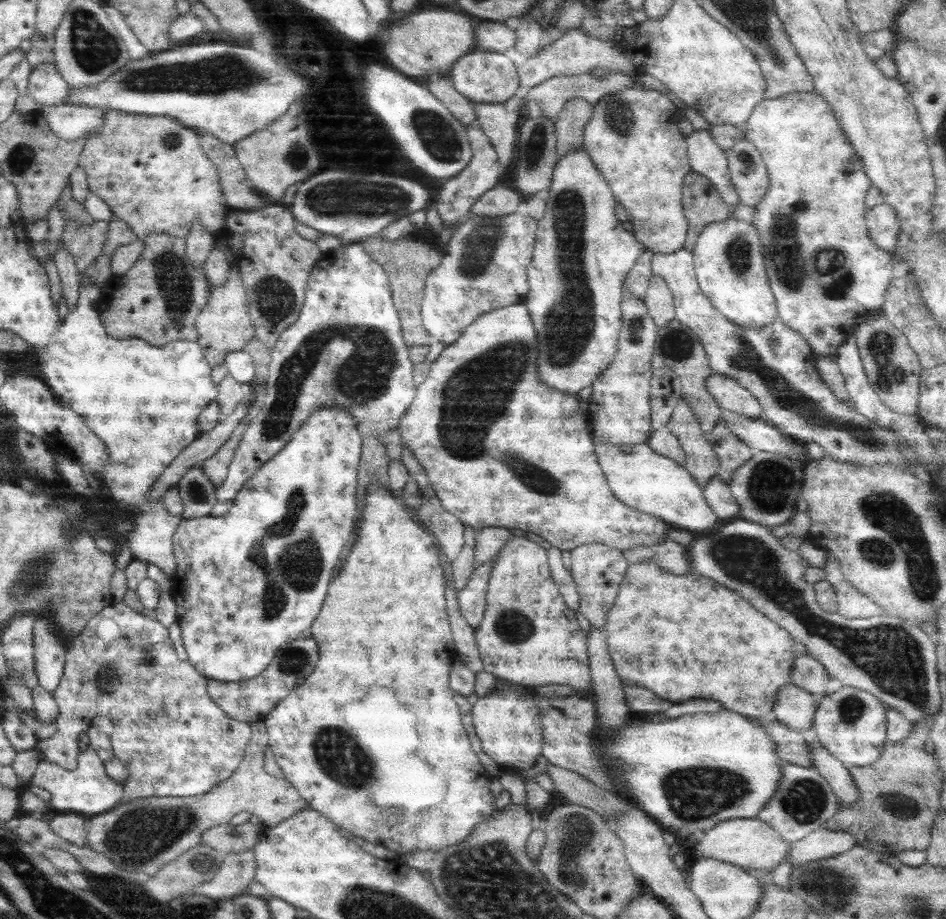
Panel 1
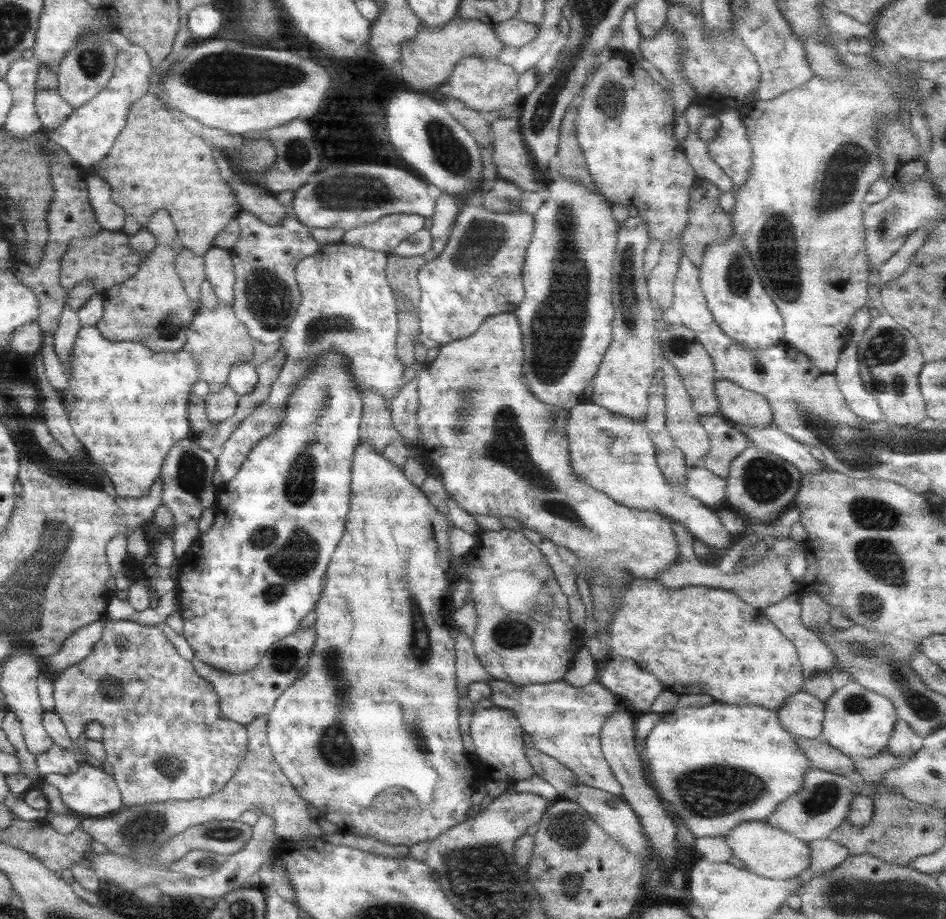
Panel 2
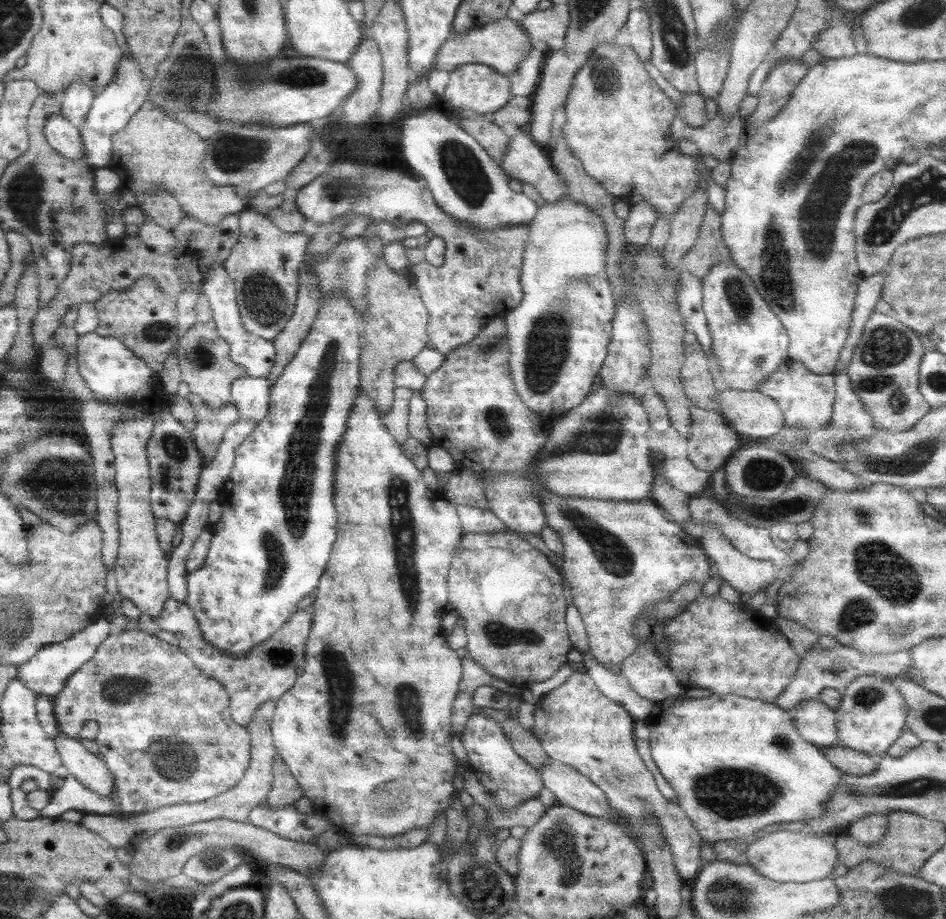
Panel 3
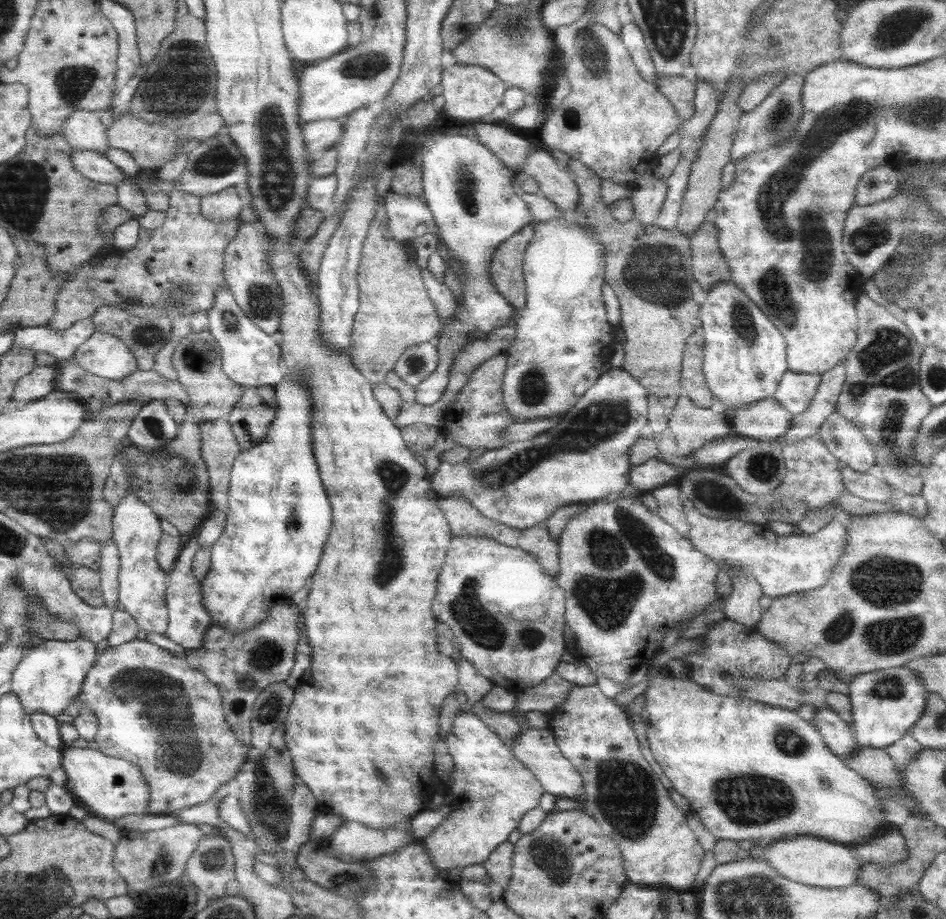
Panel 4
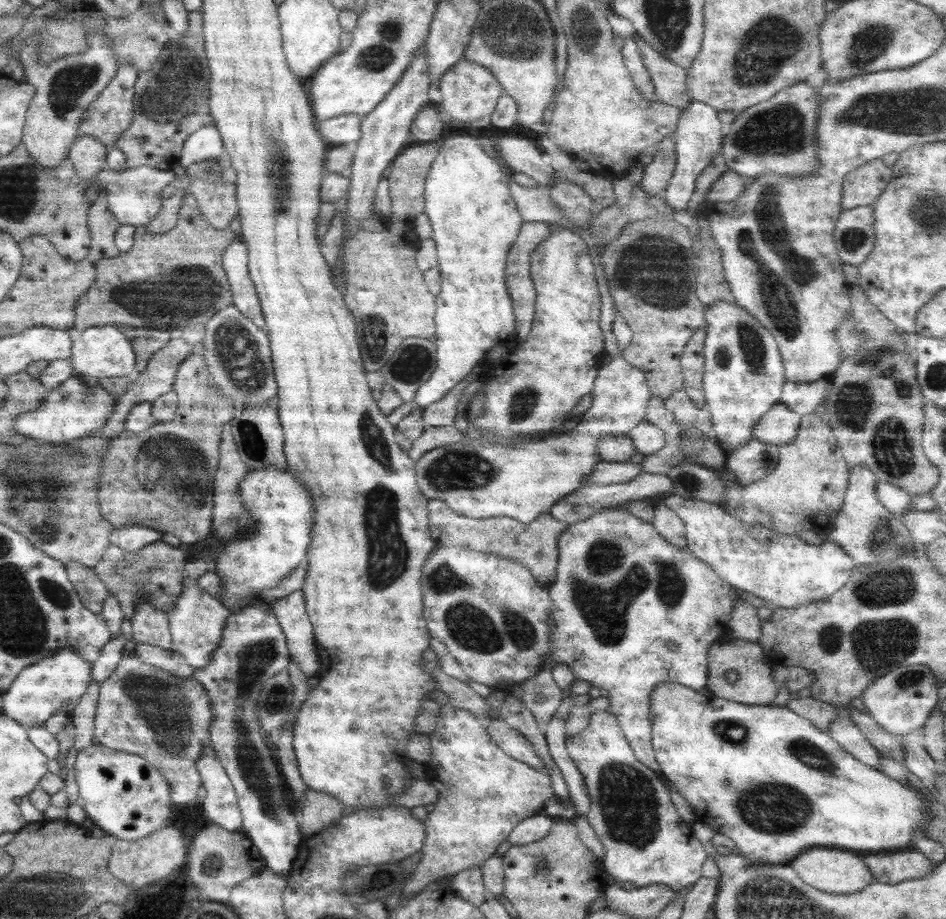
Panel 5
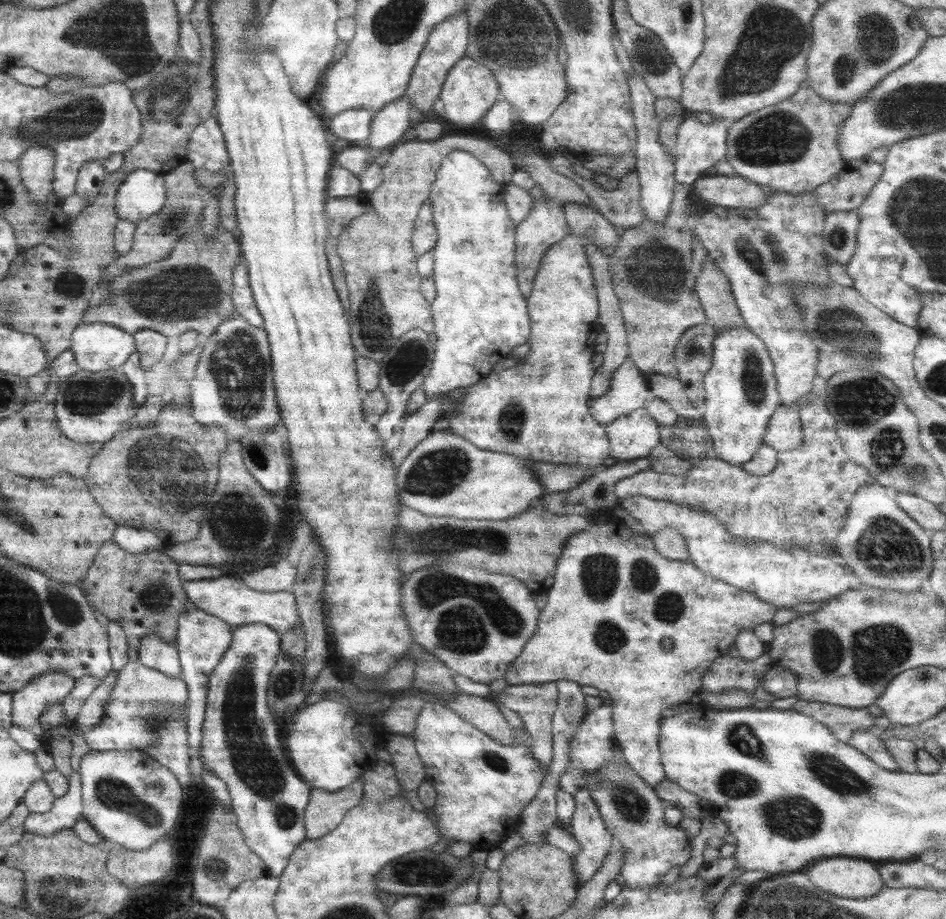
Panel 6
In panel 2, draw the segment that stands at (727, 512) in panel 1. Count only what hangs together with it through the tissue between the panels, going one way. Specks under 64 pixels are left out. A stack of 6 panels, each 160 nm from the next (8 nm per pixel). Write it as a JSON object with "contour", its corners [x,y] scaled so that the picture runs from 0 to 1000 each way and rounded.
{"contour":[[[727,509],[727,523],[724,524],[724,533],[727,538],[740,544],[742,548],[752,554],[767,551],[766,521],[749,514],[746,509]]]}

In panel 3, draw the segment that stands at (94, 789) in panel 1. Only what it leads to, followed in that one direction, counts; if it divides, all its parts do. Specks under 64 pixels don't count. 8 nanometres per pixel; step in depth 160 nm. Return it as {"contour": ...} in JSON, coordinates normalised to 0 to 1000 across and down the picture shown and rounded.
{"contour":[[[72,841],[64,845],[54,864],[53,873],[42,881],[44,889],[62,889],[71,881],[88,886],[122,886],[124,878],[116,867],[111,867],[91,857],[89,853]]]}

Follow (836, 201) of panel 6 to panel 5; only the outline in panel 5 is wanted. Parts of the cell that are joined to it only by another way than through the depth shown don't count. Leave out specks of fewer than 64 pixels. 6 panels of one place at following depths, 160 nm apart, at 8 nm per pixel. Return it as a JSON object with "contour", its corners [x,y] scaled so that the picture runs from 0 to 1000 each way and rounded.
{"contour":[[[931,173],[916,176],[900,185],[891,198],[890,230],[922,223],[943,194],[941,177]]]}

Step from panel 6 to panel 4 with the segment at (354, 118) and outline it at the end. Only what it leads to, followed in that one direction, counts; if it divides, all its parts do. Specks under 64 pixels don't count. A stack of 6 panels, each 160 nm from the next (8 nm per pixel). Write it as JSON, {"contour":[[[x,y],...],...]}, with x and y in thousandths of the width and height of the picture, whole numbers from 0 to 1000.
{"contour":[[[338,129],[320,133],[319,136],[321,155],[331,170],[355,158],[363,145],[363,135],[358,129]]]}

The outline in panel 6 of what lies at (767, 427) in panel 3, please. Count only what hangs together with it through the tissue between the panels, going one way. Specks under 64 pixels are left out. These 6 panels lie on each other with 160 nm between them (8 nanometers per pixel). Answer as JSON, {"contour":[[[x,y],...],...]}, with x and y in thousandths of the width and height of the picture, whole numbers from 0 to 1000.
{"contour":[[[825,440],[812,458],[808,480],[809,484],[821,490],[822,494],[846,487],[850,472],[844,445]]]}

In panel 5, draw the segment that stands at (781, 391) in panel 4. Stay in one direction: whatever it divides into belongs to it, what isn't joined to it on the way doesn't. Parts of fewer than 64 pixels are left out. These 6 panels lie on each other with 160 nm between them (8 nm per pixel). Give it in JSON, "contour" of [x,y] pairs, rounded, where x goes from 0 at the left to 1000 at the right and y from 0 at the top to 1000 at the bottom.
{"contour":[[[875,411],[847,417],[831,415],[823,437],[847,452],[863,448],[876,427]]]}

